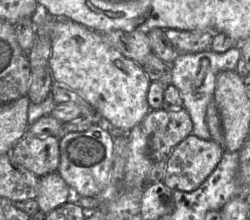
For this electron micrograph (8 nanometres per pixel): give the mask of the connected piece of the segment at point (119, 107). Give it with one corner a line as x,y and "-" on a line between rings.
58,19
54,26
52,50
48,61
54,82
67,86
76,92
99,113
105,126
129,132
140,125
145,115
151,110
147,102
147,93
151,80
142,67
135,61
124,57
118,50
104,41
101,33
92,31
70,19

